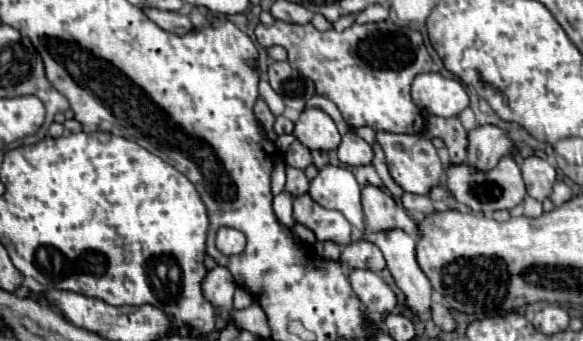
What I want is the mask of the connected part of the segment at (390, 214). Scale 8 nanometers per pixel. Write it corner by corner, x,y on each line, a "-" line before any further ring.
365,185
361,189
363,211
365,211
365,225
367,231
387,231
387,229
403,229
409,231
415,239
419,239
417,223
409,217
409,213
397,205
389,191
373,185

